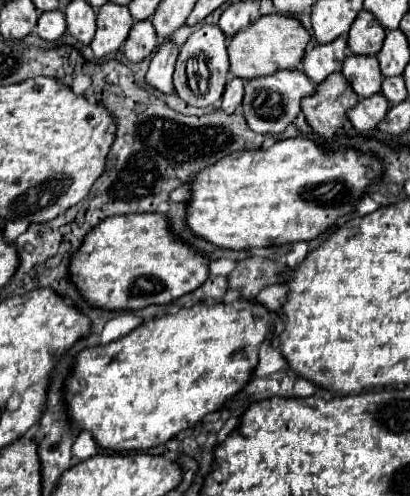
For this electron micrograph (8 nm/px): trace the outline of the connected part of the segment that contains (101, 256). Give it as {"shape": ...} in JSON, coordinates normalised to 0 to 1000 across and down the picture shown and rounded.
{"shape":[[[315,431],[266,435],[207,476],[198,504],[178,512],[168,532],[168,565],[183,573],[202,605],[246,625],[344,625],[368,613],[412,613],[437,597],[485,581],[510,556],[510,524],[427,484],[407,460],[398,431]]]}

